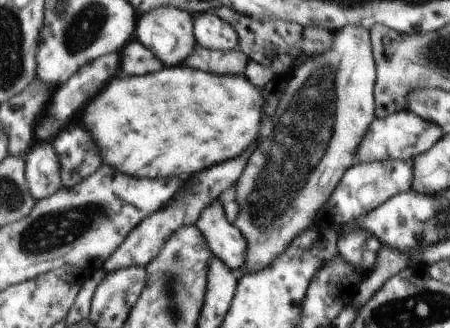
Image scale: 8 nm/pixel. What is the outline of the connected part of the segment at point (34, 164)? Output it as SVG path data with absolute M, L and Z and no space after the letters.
M36 141L26 155L27 179L37 201L52 198L64 189L62 159L54 143Z

